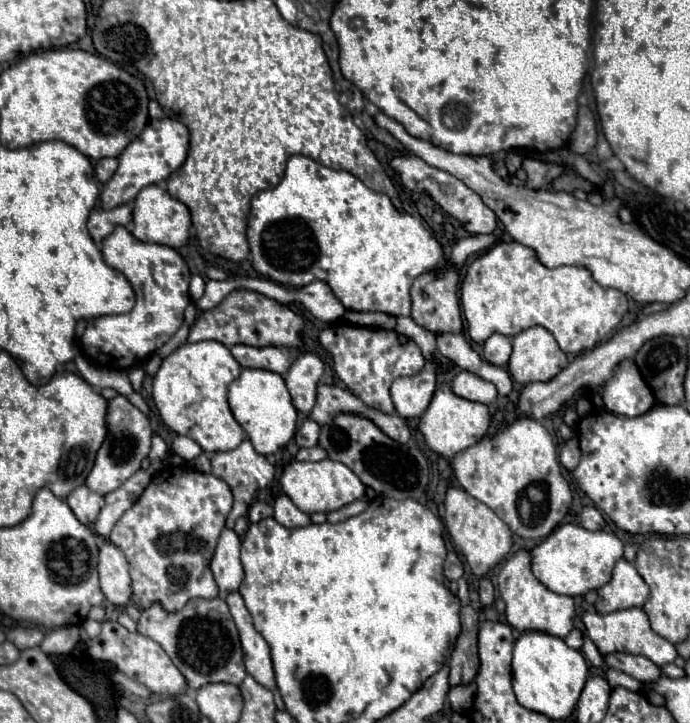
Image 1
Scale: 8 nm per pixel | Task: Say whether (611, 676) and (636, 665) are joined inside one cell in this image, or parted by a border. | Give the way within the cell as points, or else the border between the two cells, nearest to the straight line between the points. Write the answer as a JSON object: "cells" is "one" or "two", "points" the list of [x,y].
{"cells":"two","points":[[605,668],[625,672],[625,674],[636,678],[644,685]]}

